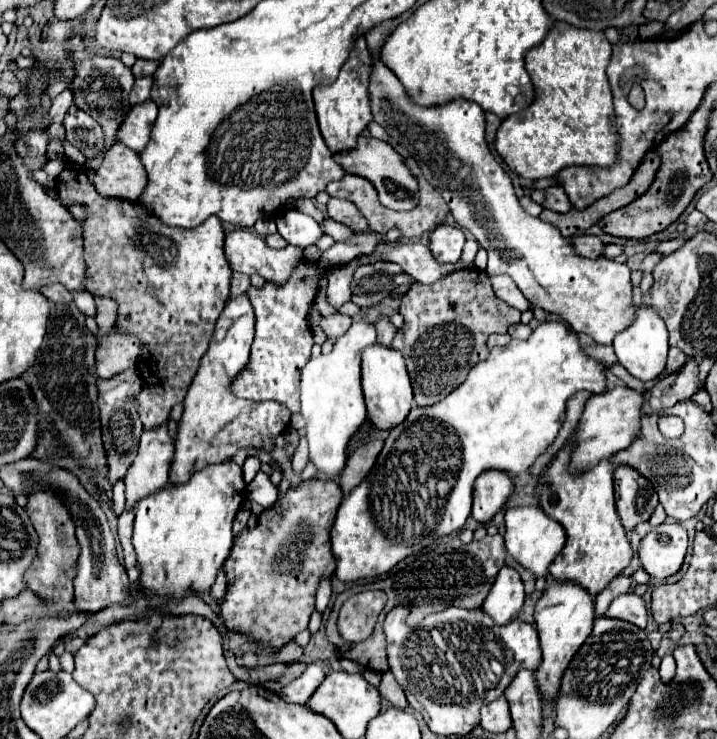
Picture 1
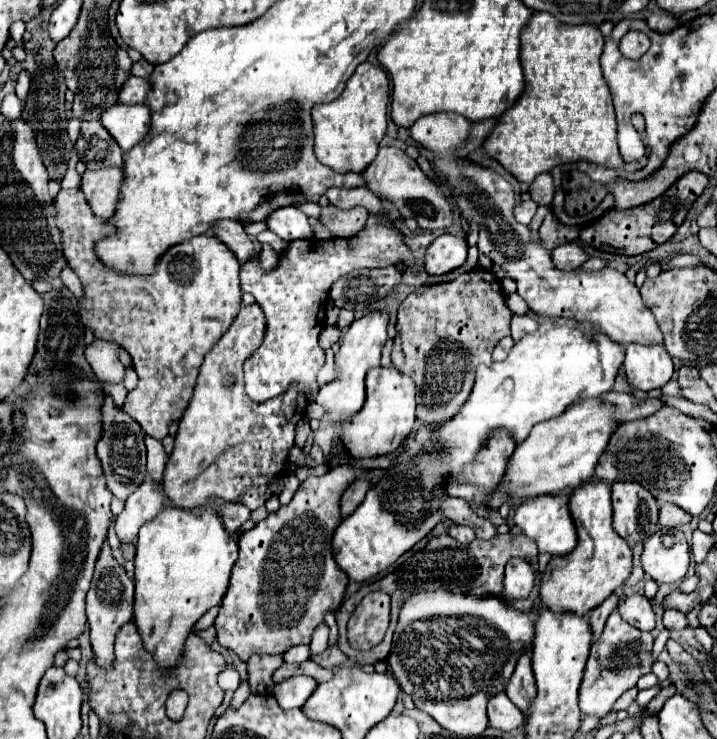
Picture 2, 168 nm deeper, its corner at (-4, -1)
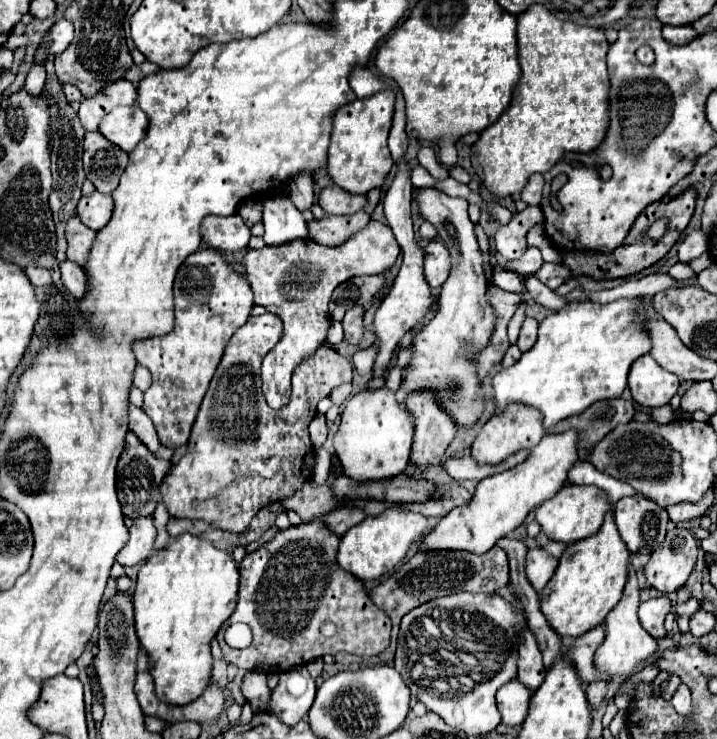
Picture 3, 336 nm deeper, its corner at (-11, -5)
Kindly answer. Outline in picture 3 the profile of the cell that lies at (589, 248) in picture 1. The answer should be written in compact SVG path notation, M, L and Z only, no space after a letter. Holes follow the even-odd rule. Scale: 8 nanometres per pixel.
M543 264L537 274L539 274L539 280L543 280L547 286L553 286L553 288L559 288L567 278L573 276L573 272L565 264Z

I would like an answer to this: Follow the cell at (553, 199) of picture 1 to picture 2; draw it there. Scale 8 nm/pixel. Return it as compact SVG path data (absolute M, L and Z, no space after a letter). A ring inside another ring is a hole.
M548 172L536 176L536 180L530 184L528 188L532 200L540 206L550 206L552 202L552 194L554 194L554 184L552 184L552 176Z

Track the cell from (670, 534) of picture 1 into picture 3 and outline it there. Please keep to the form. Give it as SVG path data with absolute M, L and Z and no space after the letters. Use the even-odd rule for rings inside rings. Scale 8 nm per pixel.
M679 526L669 528L667 538L653 550L645 566L647 584L663 594L675 592L687 582L691 570L695 568L697 552L697 540L691 530Z

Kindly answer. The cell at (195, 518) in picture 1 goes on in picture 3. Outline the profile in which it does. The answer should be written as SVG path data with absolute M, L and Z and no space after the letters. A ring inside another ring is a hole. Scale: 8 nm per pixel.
M179 534L171 538L171 542L157 550L155 556L149 556L139 570L139 578L135 584L133 604L135 604L135 624L141 646L151 656L151 676L155 678L155 694L163 698L163 702L171 702L183 706L193 702L203 686L211 680L211 648L209 642L223 626L223 622L233 614L237 604L237 588L239 588L239 566L233 556L225 550L215 548L213 542L203 540L193 534Z

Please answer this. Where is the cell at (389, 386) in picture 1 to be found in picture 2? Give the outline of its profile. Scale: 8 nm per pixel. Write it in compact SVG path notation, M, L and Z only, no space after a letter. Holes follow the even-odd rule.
M372 368L366 374L366 402L358 414L342 422L340 440L348 454L356 460L376 458L396 452L408 434L416 428L416 388L412 378L400 374L396 368Z

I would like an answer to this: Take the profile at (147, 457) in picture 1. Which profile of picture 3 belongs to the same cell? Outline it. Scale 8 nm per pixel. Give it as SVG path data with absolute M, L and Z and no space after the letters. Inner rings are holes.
M153 516L135 518L129 528L129 540L123 550L117 554L117 562L121 566L135 566L141 564L155 552L155 538L157 530L153 524Z

